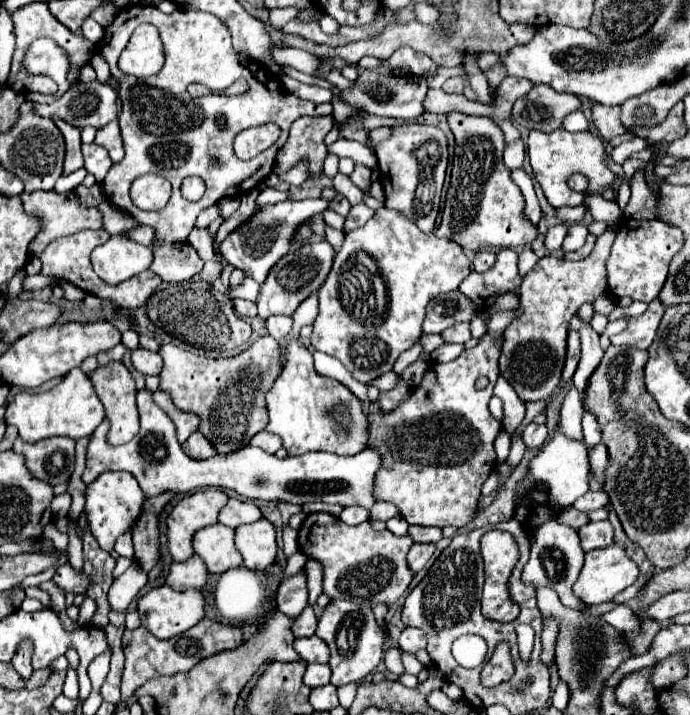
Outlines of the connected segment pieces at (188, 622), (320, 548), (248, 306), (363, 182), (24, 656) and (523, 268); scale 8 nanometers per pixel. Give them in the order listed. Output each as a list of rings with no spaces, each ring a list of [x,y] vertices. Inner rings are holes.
[[[160,586],[160,588],[154,588],[140,598],[138,612],[142,618],[142,626],[148,632],[152,632],[160,640],[168,640],[176,634],[190,630],[192,626],[196,626],[204,618],[204,596],[200,590],[178,592],[178,590],[172,590],[170,586]]]
[[[314,512],[302,522],[298,544],[308,558],[322,562],[324,594],[328,594],[332,600],[342,598],[358,606],[392,606],[408,588],[414,576],[406,562],[406,554],[414,540],[408,534],[394,536],[390,530],[376,532],[368,522],[360,526],[348,526],[332,514]]]
[[[236,298],[233,300],[234,309],[238,316],[256,316],[256,303],[244,299]]]
[[[356,166],[356,170],[350,174],[350,180],[362,190],[362,192],[368,192],[370,190],[370,170],[364,168],[364,166]]]
[[[22,642],[22,646],[18,648],[18,654],[14,656],[14,662],[12,662],[14,668],[16,668],[16,672],[18,672],[22,678],[30,678],[30,674],[32,674],[30,656],[32,656],[30,642]]]
[[[525,250],[525,252],[520,253],[518,256],[518,271],[519,274],[522,274],[522,276],[524,276],[528,270],[532,270],[539,260],[539,258],[531,250]]]

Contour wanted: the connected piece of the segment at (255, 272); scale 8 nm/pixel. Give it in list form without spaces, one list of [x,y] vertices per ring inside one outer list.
[[[308,198],[300,202],[278,202],[272,206],[258,206],[258,212],[250,218],[250,222],[242,224],[236,232],[228,234],[228,238],[220,244],[222,256],[228,264],[242,270],[246,276],[254,278],[258,284],[262,284],[270,272],[270,268],[290,250],[292,236],[296,228],[308,220],[314,214],[320,214],[328,208],[328,200],[324,198]]]

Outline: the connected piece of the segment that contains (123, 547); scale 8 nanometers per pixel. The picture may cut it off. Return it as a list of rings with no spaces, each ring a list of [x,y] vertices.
[[[126,532],[126,534],[122,534],[122,538],[116,542],[116,548],[114,548],[116,552],[118,552],[118,556],[126,556],[126,558],[132,558],[132,534],[130,532]]]

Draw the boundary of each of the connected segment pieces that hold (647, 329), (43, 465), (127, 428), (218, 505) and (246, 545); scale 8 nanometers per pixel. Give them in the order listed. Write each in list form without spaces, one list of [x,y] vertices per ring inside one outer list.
[[[656,298],[648,304],[648,310],[638,316],[630,318],[630,326],[620,334],[610,338],[611,344],[615,346],[636,346],[640,350],[648,350],[654,336],[656,336],[656,326],[660,324],[664,316],[664,304]]]
[[[18,438],[12,450],[24,454],[28,470],[36,478],[48,482],[50,486],[66,482],[74,472],[72,438],[46,438],[34,444],[28,444],[22,438]]]
[[[116,362],[116,364],[108,364],[104,368],[96,368],[96,372],[92,372],[90,380],[94,384],[94,390],[100,398],[100,402],[104,404],[106,418],[110,420],[110,430],[106,434],[108,444],[118,446],[118,444],[130,442],[138,434],[138,428],[140,428],[138,406],[136,406],[136,384],[134,384],[132,374],[128,372],[128,368],[124,364]]]
[[[208,488],[208,490],[198,490],[194,494],[186,496],[182,502],[178,502],[174,506],[174,510],[168,516],[168,548],[170,548],[174,562],[186,562],[190,556],[194,556],[192,536],[200,528],[216,524],[218,512],[226,506],[226,502],[228,502],[228,494],[224,494],[222,490],[216,490],[216,488]]]
[[[260,518],[258,522],[252,524],[242,524],[236,528],[236,546],[244,558],[244,566],[248,570],[264,570],[266,566],[270,566],[276,560],[276,532],[272,522],[268,522],[266,518]]]

